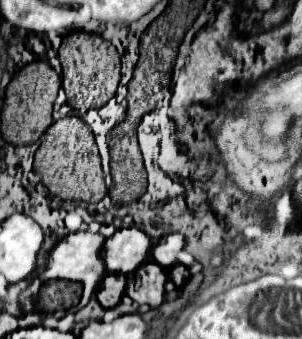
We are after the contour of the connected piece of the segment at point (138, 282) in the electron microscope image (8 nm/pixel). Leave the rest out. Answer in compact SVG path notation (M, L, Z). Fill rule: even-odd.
M146 262L144 268L138 268L138 272L134 272L132 280L128 282L126 294L138 304L148 304L152 308L158 308L164 302L166 282L168 276L164 268L156 262Z

